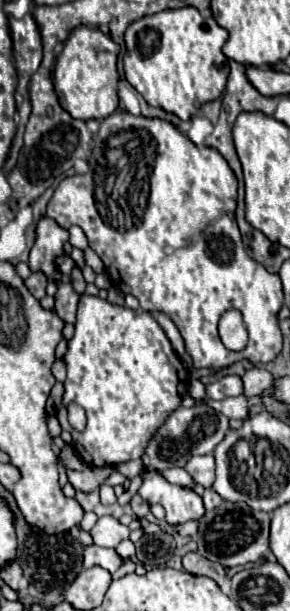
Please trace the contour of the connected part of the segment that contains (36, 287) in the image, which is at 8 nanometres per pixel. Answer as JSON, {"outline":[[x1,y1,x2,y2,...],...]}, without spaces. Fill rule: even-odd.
{"outline":[[40,272,30,274,30,278,26,278,24,284,28,286,28,290,30,290,38,300,46,296,46,284,48,284,48,278,44,278,44,274,40,274]]}

